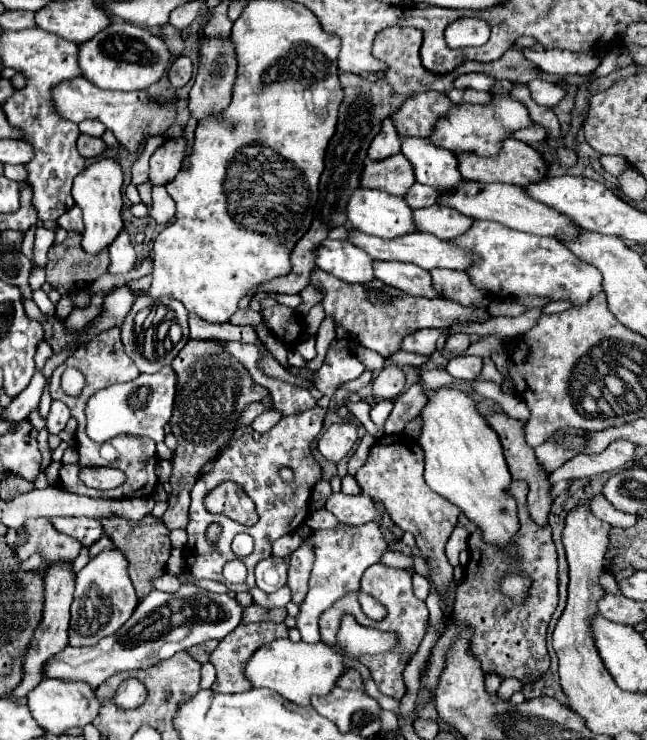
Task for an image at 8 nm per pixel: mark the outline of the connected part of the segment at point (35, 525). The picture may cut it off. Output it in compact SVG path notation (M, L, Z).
M28 519L24 527L25 541L17 545L16 553L21 559L27 559L31 553L41 551L45 555L45 563L39 567L43 573L51 563L59 559L73 561L79 555L82 544L69 535L57 533L57 529L53 529L47 519Z

